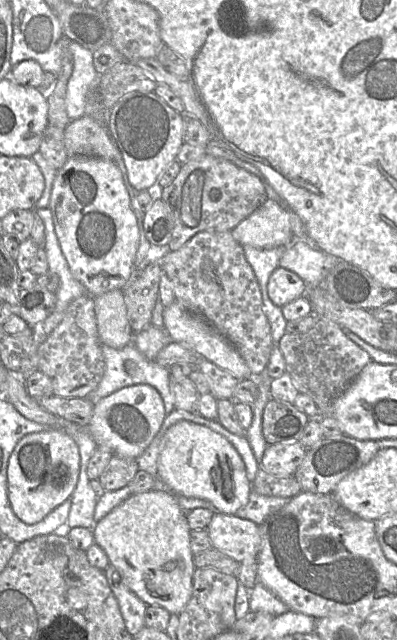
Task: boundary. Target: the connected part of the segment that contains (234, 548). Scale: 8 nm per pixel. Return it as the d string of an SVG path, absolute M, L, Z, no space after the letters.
M215 513L207 530L212 547L238 563L257 559L260 534L253 521L236 514Z

